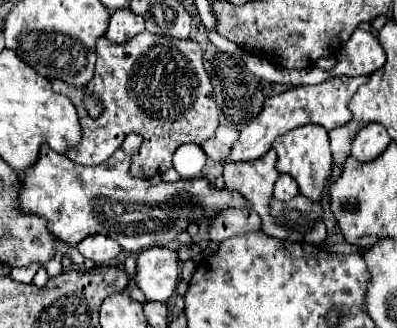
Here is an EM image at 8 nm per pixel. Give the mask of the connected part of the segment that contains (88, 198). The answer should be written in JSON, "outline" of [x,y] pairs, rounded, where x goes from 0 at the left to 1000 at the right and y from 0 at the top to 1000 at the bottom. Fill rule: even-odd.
{"outline":[[[332,405],[312,424],[302,454],[272,491],[242,509],[207,509],[171,491],[156,466],[131,460],[121,442],[101,448],[96,491],[50,534],[50,582],[45,582],[45,637],[55,649],[76,649],[91,662],[111,662],[121,680],[121,704],[171,753],[191,753],[207,729],[237,710],[277,716],[287,735],[302,741],[307,759],[327,771],[353,771],[378,747],[423,747],[443,735],[443,710],[469,698],[479,680],[499,680],[504,668],[529,668],[529,655],[564,631],[620,631],[625,619],[599,595],[579,588],[574,576],[539,576],[524,546],[448,546],[443,558],[403,558],[383,564],[363,546],[338,546],[322,534],[327,479],[358,442],[358,415]]]}

